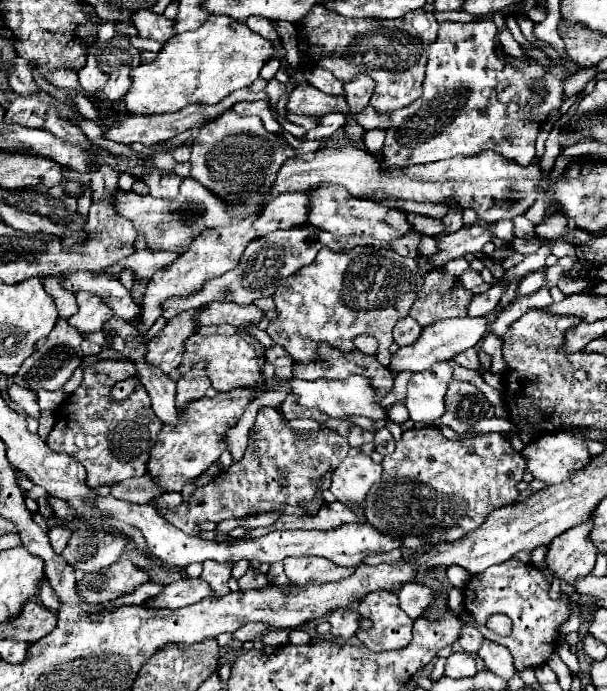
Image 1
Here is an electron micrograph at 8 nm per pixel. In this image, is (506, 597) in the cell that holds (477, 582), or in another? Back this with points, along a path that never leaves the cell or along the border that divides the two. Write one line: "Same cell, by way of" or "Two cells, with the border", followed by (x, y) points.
Same cell, by way of (488, 594)

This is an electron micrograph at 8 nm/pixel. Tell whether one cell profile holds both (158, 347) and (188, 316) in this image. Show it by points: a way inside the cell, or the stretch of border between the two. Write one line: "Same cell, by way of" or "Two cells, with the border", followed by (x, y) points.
Same cell, by way of (178, 338)

